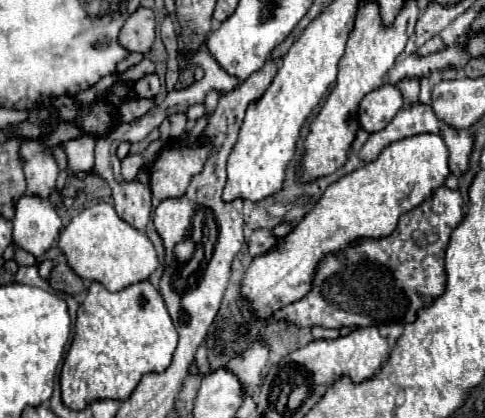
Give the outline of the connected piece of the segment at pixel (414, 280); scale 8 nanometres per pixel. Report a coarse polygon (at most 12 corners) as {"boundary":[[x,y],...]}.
{"boundary":[[447,186],[317,264],[273,312],[301,328],[411,324],[445,292]]}

